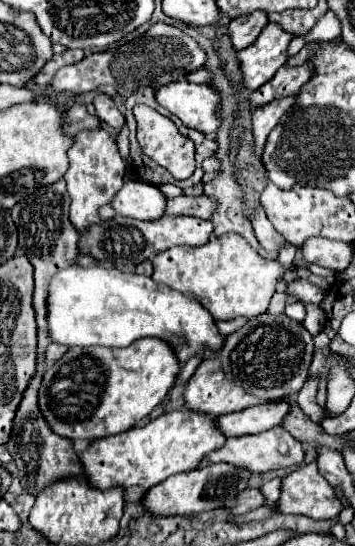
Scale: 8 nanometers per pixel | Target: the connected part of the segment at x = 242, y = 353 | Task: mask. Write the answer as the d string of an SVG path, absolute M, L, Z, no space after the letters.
M259 315L227 337L217 355L209 355L187 381L185 407L205 415L225 415L251 405L297 395L307 379L313 357L313 337L287 315Z

